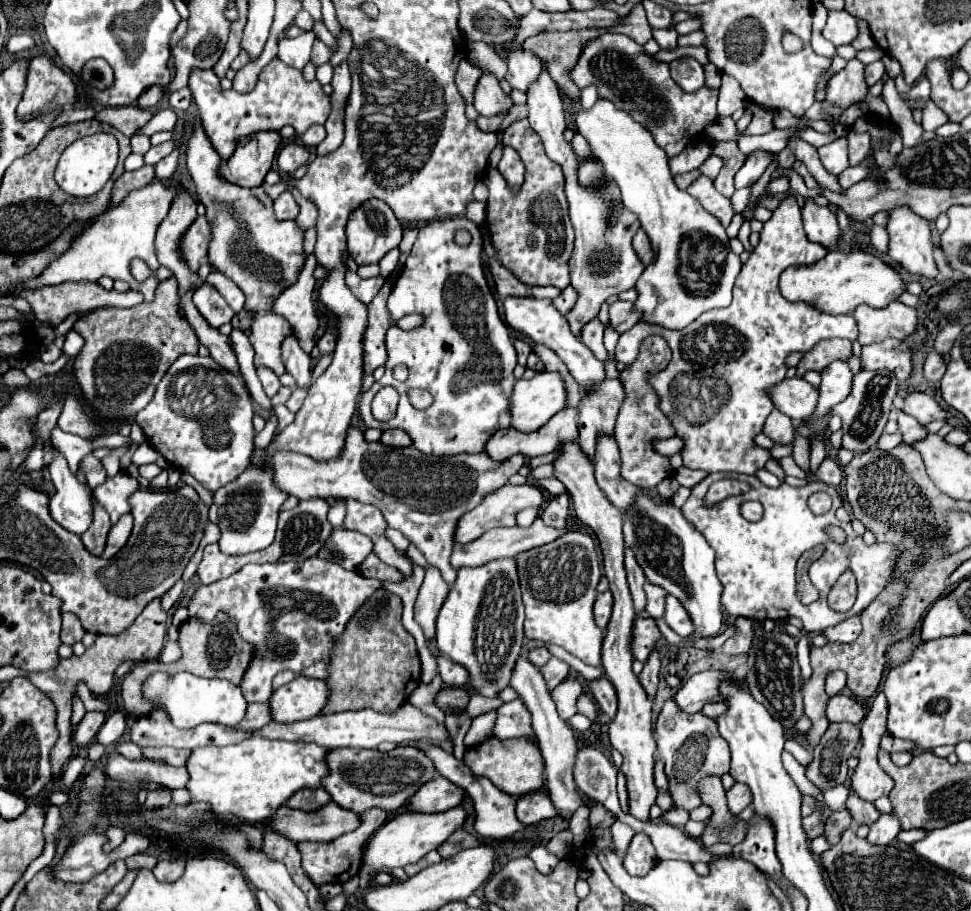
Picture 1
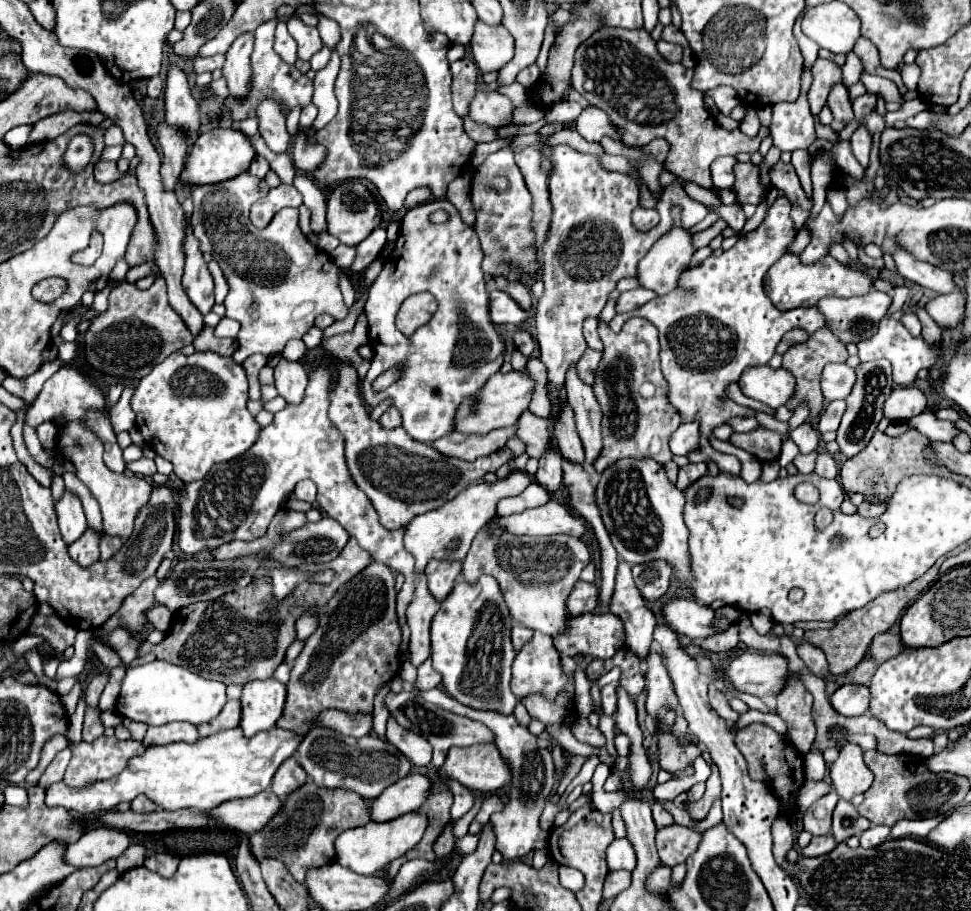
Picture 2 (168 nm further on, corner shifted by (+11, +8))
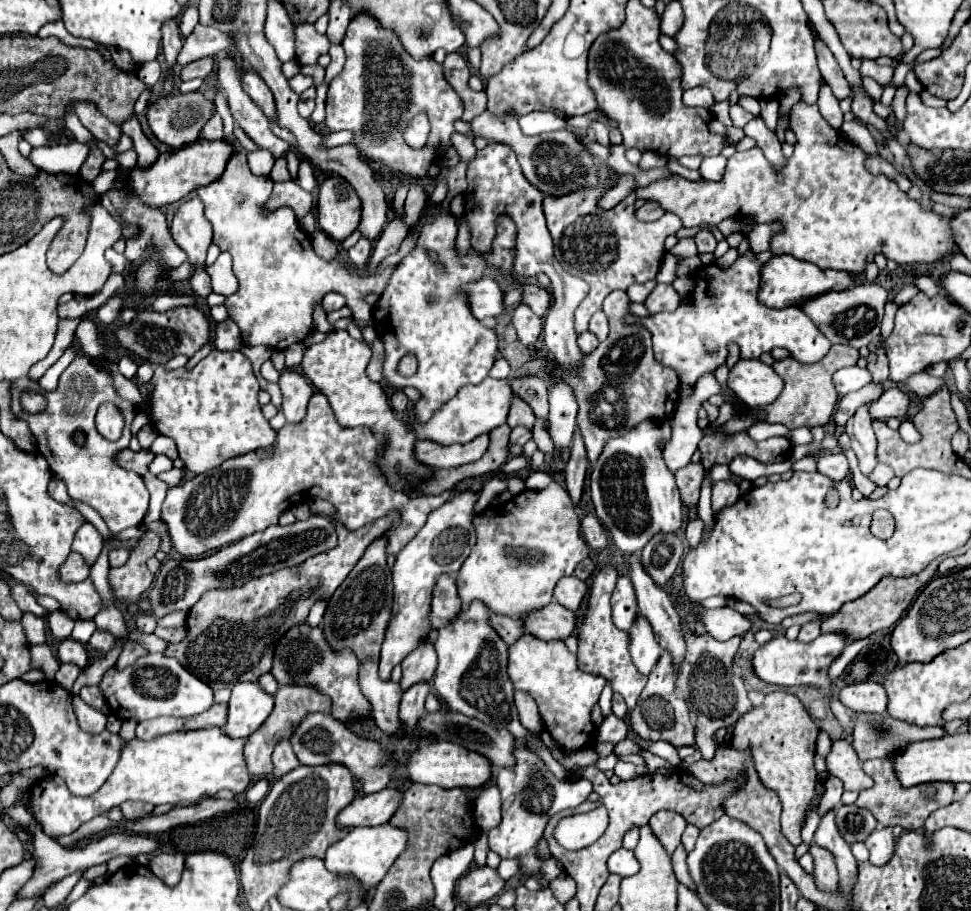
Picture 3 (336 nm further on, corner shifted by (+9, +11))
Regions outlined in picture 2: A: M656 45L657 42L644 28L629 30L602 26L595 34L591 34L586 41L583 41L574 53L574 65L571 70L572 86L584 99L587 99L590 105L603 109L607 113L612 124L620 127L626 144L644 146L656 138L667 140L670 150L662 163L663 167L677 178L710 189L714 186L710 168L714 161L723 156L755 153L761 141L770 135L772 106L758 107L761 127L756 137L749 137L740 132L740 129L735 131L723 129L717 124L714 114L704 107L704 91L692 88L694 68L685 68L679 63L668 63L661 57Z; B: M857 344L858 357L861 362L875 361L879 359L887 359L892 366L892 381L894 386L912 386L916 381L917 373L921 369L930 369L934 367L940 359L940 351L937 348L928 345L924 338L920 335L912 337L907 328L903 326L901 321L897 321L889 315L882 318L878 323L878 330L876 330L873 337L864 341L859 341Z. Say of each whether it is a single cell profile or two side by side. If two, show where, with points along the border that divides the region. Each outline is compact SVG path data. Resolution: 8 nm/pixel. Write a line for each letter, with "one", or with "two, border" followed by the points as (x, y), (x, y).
A: one
B: one

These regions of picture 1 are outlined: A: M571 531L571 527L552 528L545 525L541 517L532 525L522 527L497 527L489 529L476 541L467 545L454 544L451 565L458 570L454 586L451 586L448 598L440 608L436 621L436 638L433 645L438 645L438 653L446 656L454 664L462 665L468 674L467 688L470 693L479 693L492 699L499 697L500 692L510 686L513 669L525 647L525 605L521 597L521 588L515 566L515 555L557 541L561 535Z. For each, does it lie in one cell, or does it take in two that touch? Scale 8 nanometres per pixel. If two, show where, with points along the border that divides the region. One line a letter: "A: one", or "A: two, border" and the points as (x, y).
A: two, border (514, 558), (504, 557), (479, 566), (461, 566), (457, 569)

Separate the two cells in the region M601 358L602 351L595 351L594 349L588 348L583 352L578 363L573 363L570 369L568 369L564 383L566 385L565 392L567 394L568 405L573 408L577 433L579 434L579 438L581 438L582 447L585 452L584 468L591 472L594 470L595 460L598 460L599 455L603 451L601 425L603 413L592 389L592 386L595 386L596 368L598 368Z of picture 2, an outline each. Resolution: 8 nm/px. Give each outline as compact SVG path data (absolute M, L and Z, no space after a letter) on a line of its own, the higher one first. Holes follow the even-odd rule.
M588 348L579 358L576 364L576 373L579 379L590 386L595 386L596 368L602 358L602 351L595 351Z
M573 363L568 369L564 385L568 405L573 408L577 433L585 452L584 468L593 472L595 460L598 460L603 451L602 409L595 398L592 386L579 379L576 364Z

